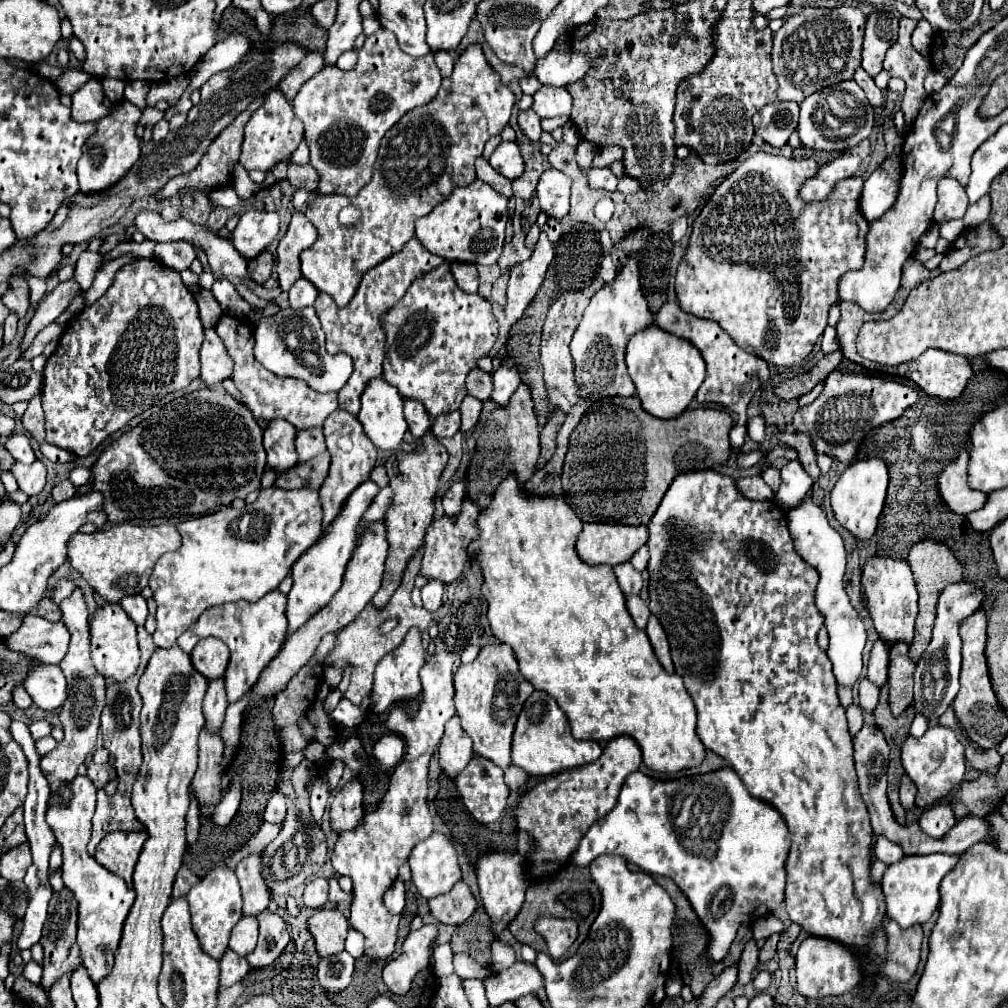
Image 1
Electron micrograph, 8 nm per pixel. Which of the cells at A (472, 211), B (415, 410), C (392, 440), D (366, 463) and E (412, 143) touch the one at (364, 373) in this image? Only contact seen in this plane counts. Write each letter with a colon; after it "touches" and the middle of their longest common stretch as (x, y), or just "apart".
A: touches (428, 249)
B: apart
C: touches (362, 392)
D: touches (346, 410)
E: touches (361, 277)

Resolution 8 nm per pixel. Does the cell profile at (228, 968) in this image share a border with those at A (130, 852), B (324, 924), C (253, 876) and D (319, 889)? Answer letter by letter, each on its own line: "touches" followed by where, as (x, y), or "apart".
A: apart
B: apart
C: apart
D: apart

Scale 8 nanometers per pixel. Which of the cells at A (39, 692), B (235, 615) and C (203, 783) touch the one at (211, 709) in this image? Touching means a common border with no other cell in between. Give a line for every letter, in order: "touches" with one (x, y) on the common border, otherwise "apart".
A: apart
B: touches (225, 690)
C: touches (211, 729)

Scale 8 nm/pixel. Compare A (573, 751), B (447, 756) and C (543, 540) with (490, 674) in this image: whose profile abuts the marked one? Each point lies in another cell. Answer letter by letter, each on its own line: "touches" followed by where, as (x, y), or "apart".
A: touches (512, 736)
B: touches (465, 731)
C: touches (518, 664)

